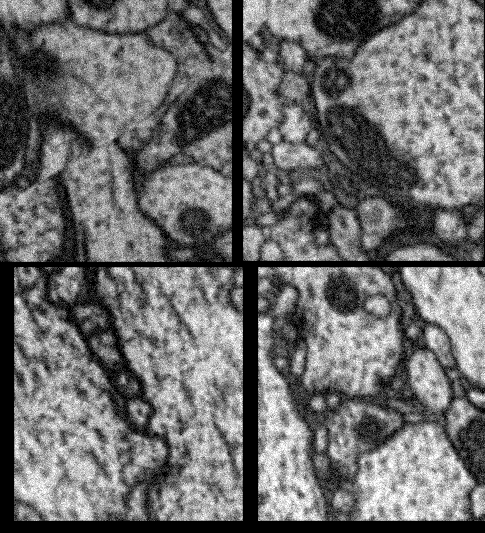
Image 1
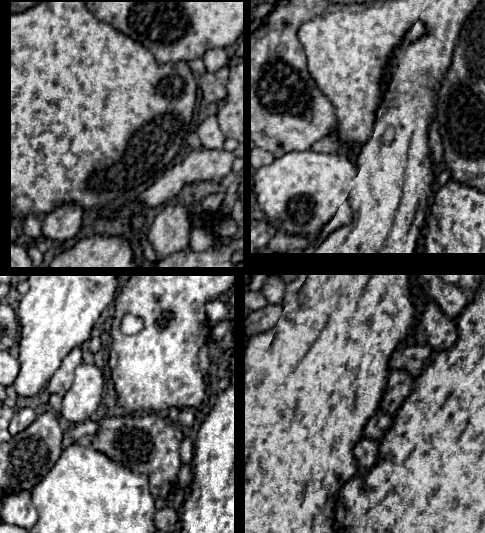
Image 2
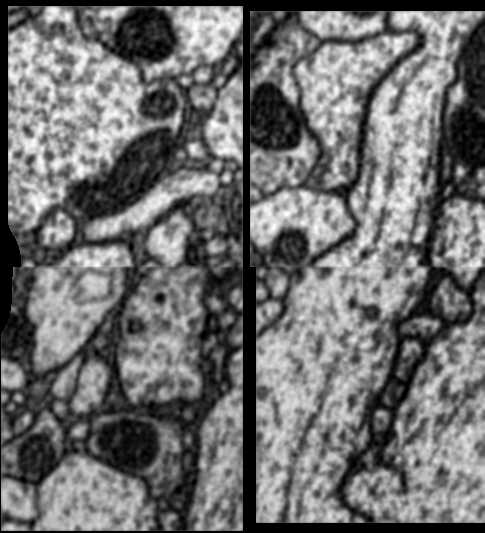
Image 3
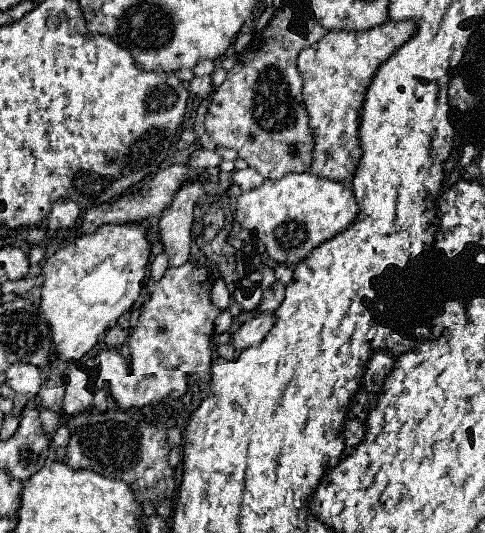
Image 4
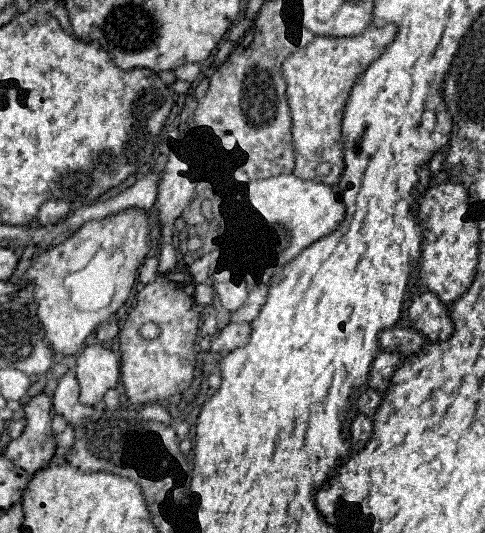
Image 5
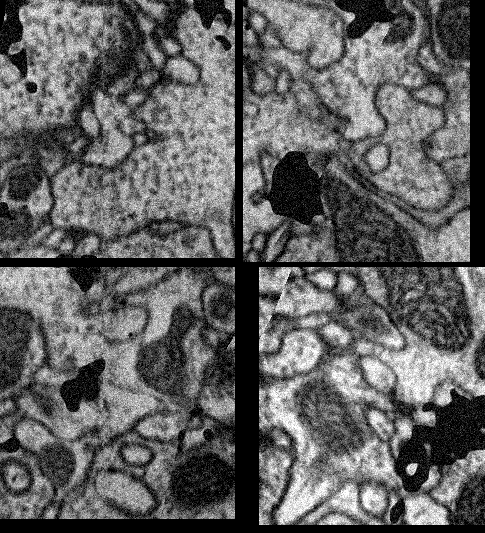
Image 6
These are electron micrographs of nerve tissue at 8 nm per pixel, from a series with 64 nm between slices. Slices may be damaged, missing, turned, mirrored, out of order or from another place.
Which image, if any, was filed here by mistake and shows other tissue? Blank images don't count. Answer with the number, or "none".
6

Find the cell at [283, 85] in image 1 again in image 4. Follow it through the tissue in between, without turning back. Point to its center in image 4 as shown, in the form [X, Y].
[201, 87]

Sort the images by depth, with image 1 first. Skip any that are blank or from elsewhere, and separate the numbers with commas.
1, 2, 3, 4, 5

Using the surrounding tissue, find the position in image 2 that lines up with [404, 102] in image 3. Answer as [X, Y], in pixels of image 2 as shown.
[400, 89]

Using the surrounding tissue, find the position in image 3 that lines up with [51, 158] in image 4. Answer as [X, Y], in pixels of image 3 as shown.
[46, 166]

